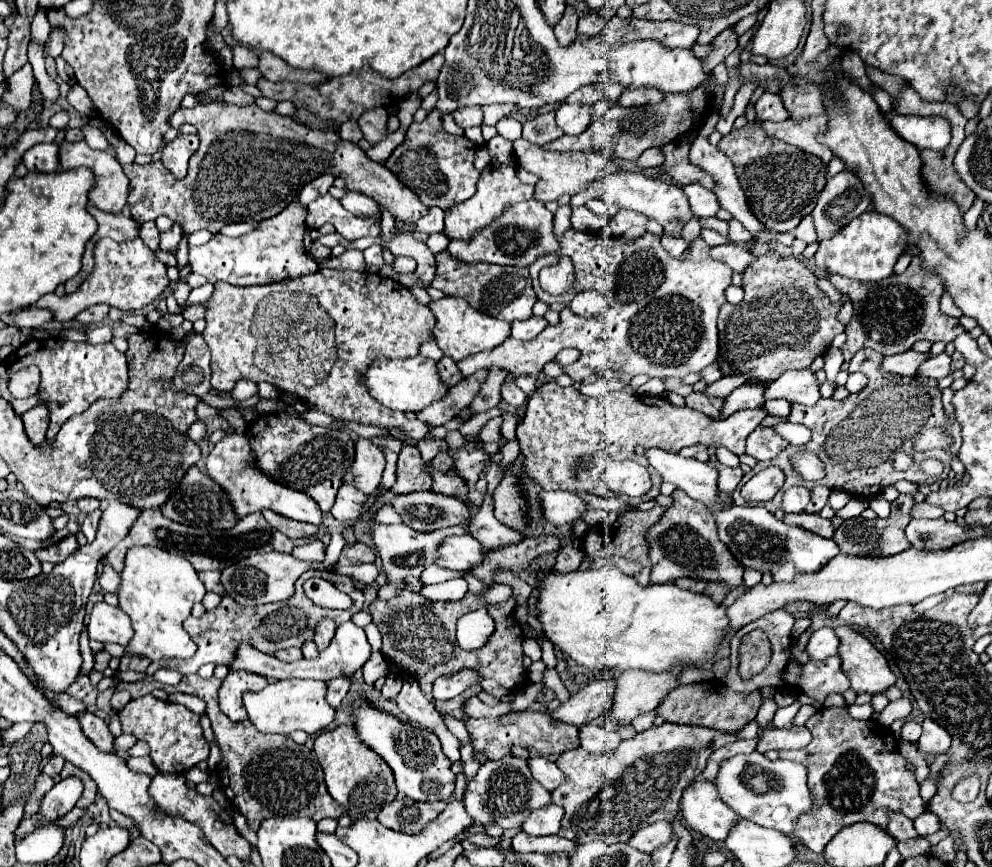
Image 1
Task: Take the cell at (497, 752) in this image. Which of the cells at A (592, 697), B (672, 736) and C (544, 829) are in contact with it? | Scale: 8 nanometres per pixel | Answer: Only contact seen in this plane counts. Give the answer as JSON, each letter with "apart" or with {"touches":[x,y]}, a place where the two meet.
{"A":{"touches":[560,721]},"B":{"touches":[568,749]},"C":"apart"}

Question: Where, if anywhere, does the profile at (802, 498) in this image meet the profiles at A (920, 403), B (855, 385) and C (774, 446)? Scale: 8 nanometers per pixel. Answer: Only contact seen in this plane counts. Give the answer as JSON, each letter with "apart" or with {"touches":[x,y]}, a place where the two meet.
{"A":{"touches":[789,488]},"B":"apart","C":"apart"}

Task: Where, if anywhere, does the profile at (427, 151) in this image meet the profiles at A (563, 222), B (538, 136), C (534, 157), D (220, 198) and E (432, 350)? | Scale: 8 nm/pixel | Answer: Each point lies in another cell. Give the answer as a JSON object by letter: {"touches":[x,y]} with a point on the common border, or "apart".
{"A":"apart","B":"apart","C":"apart","D":{"touches":[406,186]},"E":"apart"}

